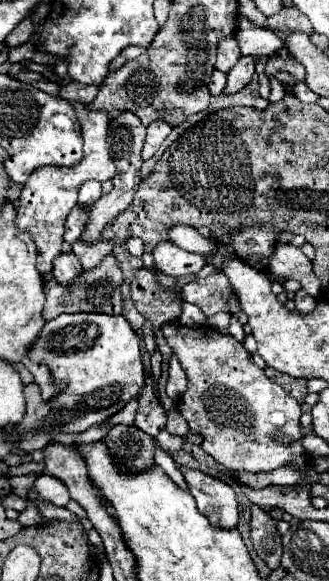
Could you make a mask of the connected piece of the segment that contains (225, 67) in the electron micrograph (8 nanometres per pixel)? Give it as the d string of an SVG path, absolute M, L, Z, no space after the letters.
M232 36L232 38L226 38L226 40L222 40L222 44L218 46L218 60L216 60L216 68L220 70L220 72L228 72L236 62L238 62L238 58L240 58L240 48L238 48L238 42L236 42L236 38Z

